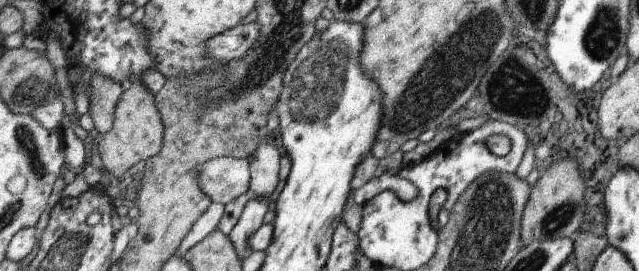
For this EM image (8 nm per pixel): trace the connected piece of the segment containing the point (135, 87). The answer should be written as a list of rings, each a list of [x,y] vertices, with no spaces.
[[[138,79],[132,81],[125,86],[124,92],[115,104],[111,129],[95,137],[102,169],[115,178],[123,176],[137,162],[147,161],[159,152],[162,146],[162,133],[161,114],[155,108],[152,94],[141,85]]]

